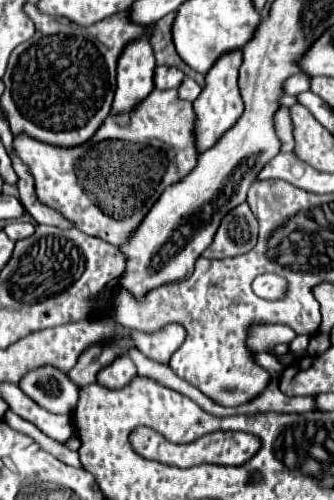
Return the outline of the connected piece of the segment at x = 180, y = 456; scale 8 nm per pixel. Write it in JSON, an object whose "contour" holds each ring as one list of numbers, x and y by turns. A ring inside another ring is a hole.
{"contour":[[138,427,138,429,134,429,134,433,130,433,130,443,138,455,166,463,166,465,176,465,176,467,194,467,194,465,202,465,202,463,242,465,248,459,252,459,260,449,260,439,254,437,252,433,242,433,242,431,216,431,216,433,208,433,200,439,196,439,192,443,174,445,174,443,168,443,164,437,158,437,158,433,154,433,152,429]]}

